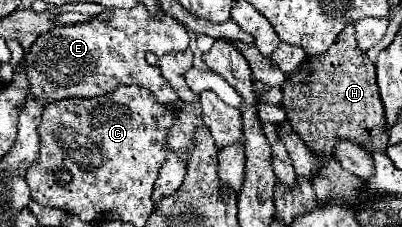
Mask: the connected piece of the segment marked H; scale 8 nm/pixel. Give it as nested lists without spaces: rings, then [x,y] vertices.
[[[348,25],[322,57],[310,57],[284,83],[284,109],[294,131],[316,153],[332,155],[338,139],[352,139],[368,153],[386,151],[384,107],[378,95],[374,63],[358,49],[354,25]]]

